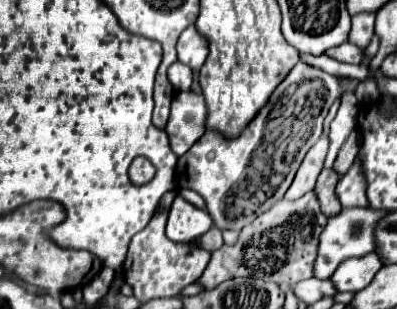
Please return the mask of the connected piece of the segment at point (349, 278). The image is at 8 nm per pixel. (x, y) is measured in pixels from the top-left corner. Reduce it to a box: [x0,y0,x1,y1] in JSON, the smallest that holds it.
[331,253,381,291]

